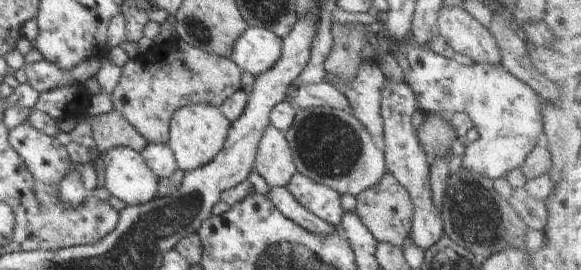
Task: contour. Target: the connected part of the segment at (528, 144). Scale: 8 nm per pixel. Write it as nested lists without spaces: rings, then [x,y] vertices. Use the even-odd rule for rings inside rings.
[[[411,34],[402,44],[412,72],[405,73],[405,82],[415,94],[419,110],[424,114],[467,114],[478,129],[480,138],[468,144],[462,158],[462,167],[480,177],[496,180],[524,164],[528,153],[544,137],[540,96],[525,82],[510,74],[502,64],[469,66],[458,64],[413,42]]]

